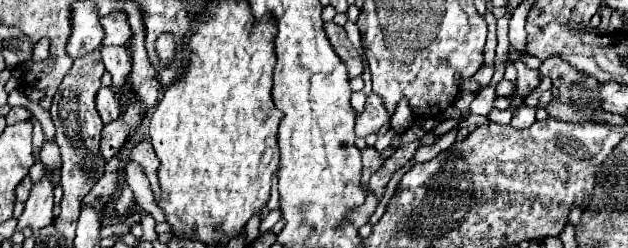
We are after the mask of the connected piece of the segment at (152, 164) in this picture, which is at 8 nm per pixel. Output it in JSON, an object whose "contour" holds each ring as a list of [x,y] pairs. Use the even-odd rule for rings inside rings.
{"contour":[[[147,139],[141,141],[141,143],[137,143],[137,145],[131,149],[131,159],[137,161],[137,163],[143,167],[143,171],[145,171],[149,183],[151,183],[151,189],[153,189],[153,193],[155,193],[155,201],[159,203],[159,199],[161,199],[161,187],[159,187],[159,179],[157,179],[159,159],[157,159],[151,143],[149,143]]]}

